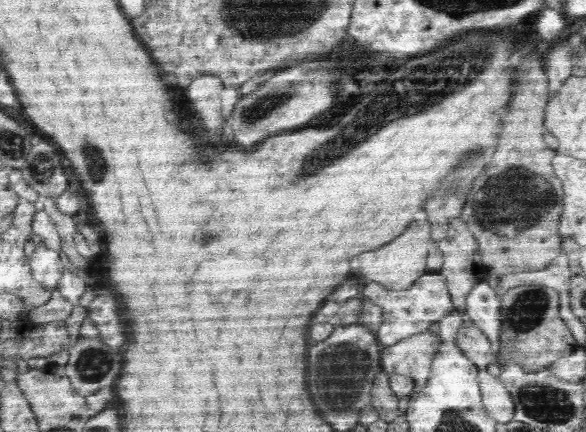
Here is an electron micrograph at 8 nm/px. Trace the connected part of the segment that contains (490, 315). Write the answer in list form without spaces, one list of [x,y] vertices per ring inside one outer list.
[[[483,278],[479,284],[473,286],[473,290],[467,296],[467,314],[472,322],[480,328],[480,330],[489,337],[489,341],[496,348],[498,338],[501,336],[501,300],[499,296],[495,296],[495,290],[487,284],[487,280]]]

